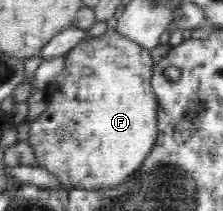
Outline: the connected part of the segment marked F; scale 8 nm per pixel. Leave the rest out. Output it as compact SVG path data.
M115 18L108 23L108 29L103 35L98 37L87 37L85 41L81 41L75 48L68 50L64 56L65 66L63 70L57 74L54 83L45 90L48 101L48 109L45 110L35 121L30 124L29 145L33 148L33 152L39 167L51 172L60 182L67 188L87 189L90 191L111 190L117 186L124 184L144 165L144 160L153 150L158 138L157 123L157 99L150 88L150 79L153 72L153 60L151 59L150 49L146 49L141 45L133 42L133 40L117 34L115 31Z

